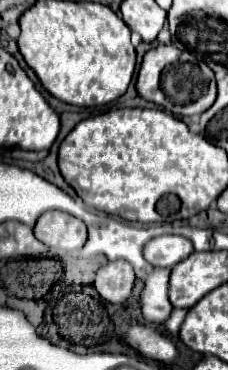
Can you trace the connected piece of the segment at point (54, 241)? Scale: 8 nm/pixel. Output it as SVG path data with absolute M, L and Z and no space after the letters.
M46 211L34 225L34 235L48 247L60 247L66 251L82 249L86 243L86 225L64 213L64 211Z

